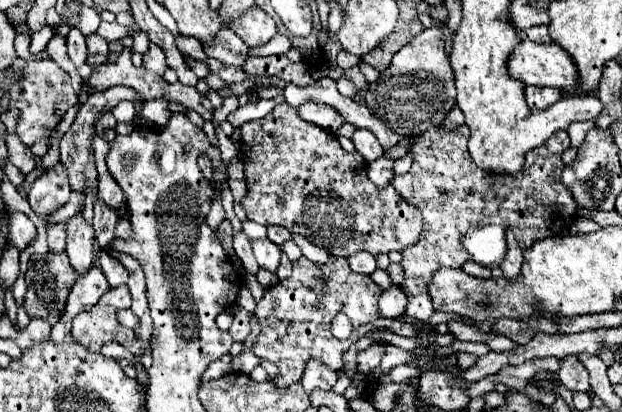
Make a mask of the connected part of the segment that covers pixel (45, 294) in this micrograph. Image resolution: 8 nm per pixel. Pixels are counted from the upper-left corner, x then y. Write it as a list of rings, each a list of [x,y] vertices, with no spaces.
[[[48,251],[46,255],[30,255],[28,261],[28,271],[26,271],[26,285],[28,293],[24,299],[24,307],[30,317],[42,317],[50,323],[56,323],[60,319],[60,313],[64,313],[68,289],[72,289],[72,281],[76,281],[76,271],[72,269],[66,251],[62,253],[52,253]]]

